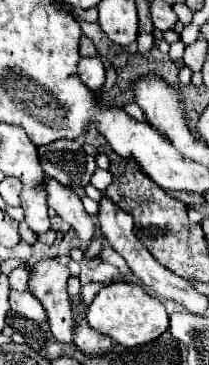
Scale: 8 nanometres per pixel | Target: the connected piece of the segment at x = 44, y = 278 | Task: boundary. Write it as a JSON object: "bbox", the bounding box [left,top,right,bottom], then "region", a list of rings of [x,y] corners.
{"bbox":[26,259,72,343],"region":[[[48,259],[30,267],[26,287],[44,305],[52,335],[62,343],[72,343],[72,315],[66,293],[68,277],[68,267]]]}

